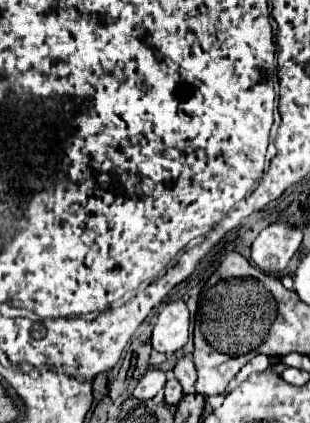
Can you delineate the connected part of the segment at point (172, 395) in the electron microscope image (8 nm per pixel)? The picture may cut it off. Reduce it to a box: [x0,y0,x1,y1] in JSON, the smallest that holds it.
[166,371,182,405]

